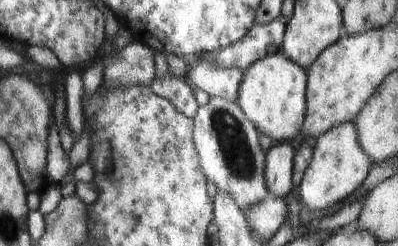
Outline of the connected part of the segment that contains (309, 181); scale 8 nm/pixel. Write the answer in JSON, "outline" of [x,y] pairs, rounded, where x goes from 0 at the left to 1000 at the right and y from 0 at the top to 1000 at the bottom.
{"outline":[[[864,496],[799,561],[786,626],[749,756],[756,825],[784,858],[814,858],[869,817],[899,776],[935,659],[927,630],[905,598],[892,496]]]}

